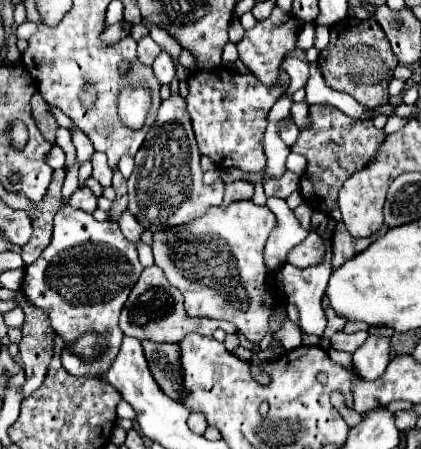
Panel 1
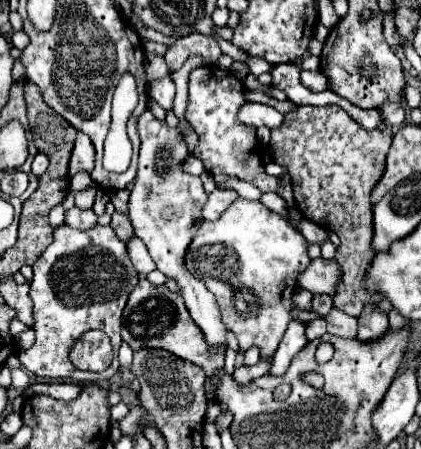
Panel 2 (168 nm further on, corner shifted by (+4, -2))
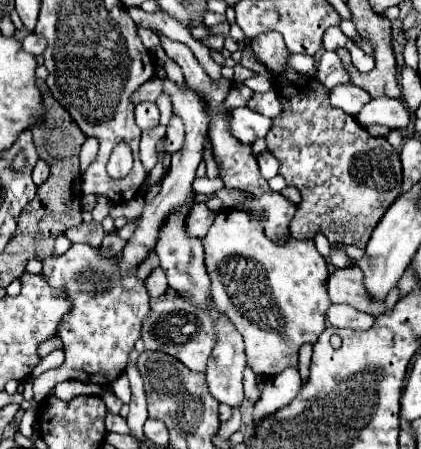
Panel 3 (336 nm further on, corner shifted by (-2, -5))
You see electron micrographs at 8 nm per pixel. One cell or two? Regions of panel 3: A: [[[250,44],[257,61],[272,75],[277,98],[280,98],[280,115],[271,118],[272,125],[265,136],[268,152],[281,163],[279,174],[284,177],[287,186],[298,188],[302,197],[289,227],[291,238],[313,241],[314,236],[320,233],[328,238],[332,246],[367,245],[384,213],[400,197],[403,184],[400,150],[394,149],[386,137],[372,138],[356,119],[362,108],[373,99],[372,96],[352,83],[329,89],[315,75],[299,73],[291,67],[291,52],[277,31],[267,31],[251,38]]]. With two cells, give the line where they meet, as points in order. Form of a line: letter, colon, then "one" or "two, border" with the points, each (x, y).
A: two, border (331, 89), (329, 93), (330, 102), (355, 117)

